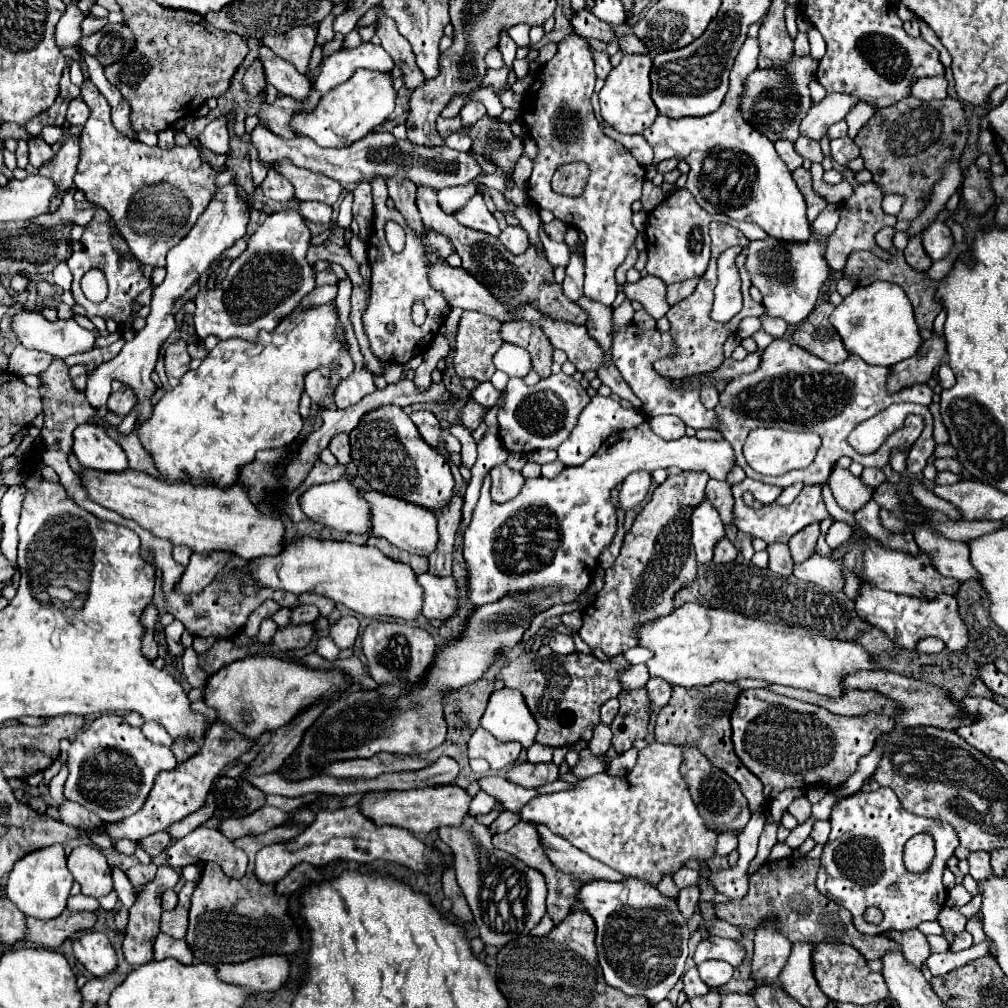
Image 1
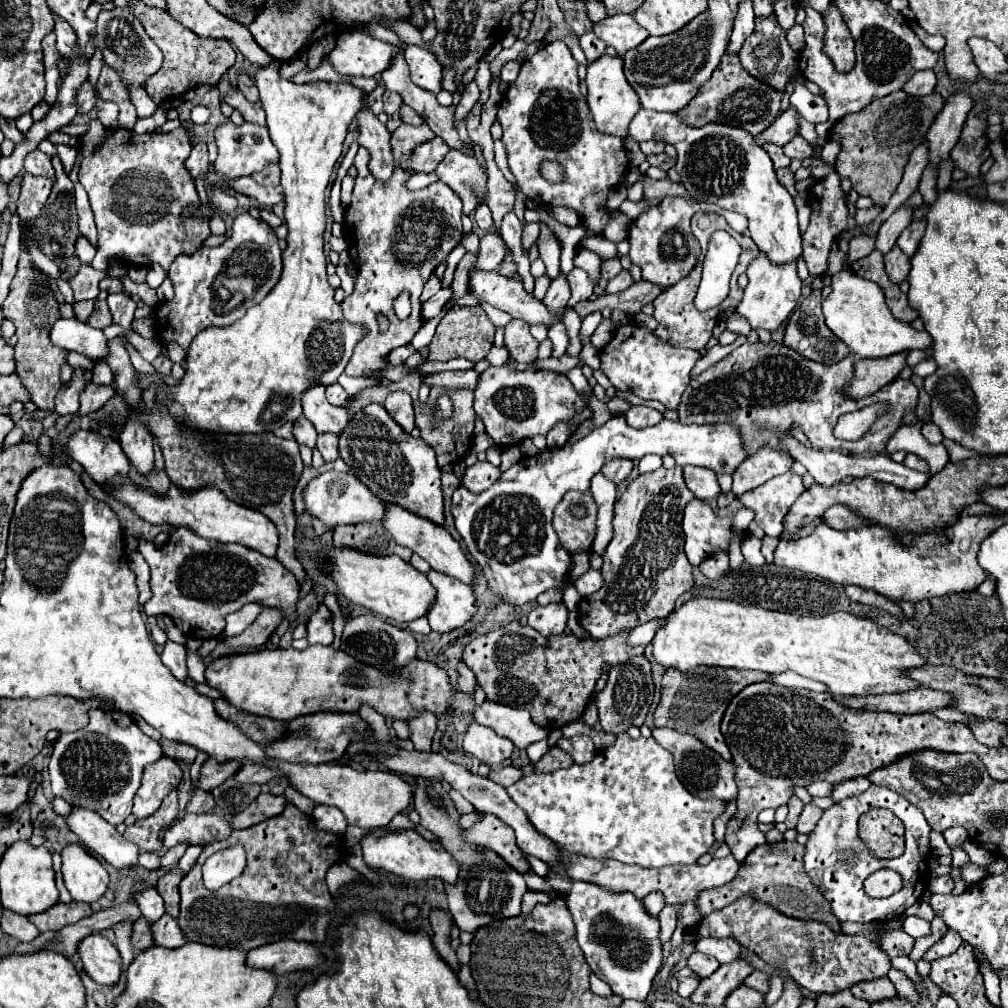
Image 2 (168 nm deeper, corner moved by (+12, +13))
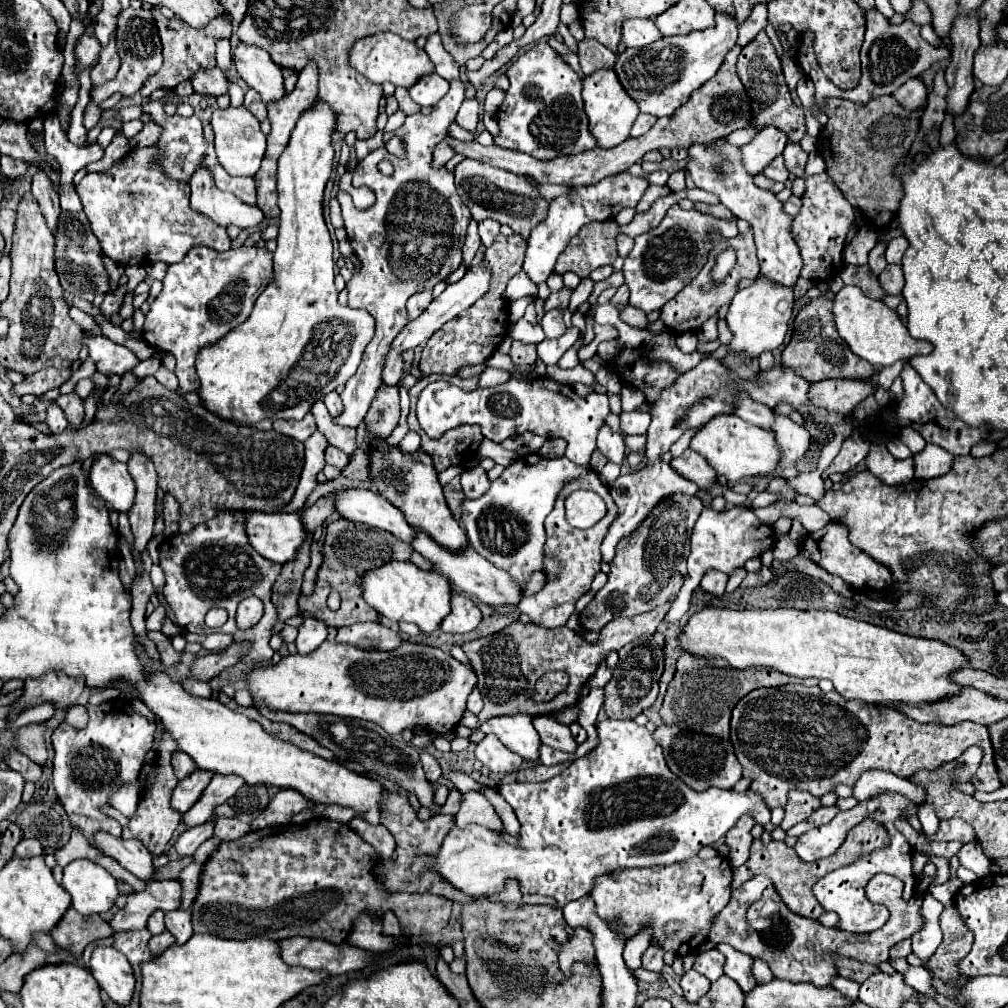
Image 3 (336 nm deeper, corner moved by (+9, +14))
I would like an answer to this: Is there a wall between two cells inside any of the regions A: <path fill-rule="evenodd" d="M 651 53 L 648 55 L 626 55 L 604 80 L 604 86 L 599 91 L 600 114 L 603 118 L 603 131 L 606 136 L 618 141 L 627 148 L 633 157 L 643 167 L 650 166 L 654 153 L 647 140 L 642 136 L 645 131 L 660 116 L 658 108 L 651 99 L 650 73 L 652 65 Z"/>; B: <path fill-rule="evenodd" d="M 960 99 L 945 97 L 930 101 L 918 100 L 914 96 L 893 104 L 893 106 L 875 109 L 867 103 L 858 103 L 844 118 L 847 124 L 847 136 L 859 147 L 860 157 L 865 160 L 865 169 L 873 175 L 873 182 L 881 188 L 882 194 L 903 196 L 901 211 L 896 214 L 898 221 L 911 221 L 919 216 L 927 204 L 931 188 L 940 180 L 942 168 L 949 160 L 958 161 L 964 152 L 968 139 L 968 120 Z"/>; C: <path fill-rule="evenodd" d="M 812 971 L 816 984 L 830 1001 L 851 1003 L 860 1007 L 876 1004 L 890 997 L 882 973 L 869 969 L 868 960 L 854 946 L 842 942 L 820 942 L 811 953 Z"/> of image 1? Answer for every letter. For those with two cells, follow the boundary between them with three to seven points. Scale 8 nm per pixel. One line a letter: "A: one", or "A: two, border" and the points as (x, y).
A: two, border (604, 122), (606, 121), (616, 131), (621, 133), (641, 135)
B: two, border (876, 109), (858, 130), (854, 139)
C: one

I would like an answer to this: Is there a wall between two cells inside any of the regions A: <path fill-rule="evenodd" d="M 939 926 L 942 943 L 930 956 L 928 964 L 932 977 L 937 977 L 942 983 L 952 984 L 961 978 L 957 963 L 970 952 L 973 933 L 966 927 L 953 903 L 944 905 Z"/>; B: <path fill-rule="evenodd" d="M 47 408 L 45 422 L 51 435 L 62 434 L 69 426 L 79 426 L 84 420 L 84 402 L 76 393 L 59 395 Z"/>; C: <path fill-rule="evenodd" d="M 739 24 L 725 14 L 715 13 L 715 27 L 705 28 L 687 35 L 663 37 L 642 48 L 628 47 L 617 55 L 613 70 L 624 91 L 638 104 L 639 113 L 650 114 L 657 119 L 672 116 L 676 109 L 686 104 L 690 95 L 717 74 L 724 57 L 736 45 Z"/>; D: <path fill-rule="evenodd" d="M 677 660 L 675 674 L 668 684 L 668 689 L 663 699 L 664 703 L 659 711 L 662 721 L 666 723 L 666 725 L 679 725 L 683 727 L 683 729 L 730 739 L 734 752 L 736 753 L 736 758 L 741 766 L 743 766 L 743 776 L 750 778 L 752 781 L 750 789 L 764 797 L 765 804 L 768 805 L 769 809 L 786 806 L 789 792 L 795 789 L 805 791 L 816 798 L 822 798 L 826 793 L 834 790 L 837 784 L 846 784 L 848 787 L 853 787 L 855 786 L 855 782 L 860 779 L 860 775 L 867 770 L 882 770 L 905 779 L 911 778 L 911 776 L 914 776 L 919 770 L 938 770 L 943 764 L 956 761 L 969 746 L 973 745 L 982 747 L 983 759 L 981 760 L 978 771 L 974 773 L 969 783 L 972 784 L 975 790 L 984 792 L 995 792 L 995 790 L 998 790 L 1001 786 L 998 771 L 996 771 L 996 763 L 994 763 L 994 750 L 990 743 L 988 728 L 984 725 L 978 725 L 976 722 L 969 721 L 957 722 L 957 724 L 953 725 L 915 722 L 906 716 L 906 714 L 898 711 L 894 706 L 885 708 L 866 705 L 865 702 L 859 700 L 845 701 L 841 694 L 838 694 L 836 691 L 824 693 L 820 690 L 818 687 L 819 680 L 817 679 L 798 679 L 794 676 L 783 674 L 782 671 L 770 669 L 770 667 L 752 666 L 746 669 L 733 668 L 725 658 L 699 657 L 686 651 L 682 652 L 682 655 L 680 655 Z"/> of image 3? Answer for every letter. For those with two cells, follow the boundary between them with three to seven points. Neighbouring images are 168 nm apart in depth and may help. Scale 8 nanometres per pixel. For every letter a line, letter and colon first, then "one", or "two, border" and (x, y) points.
A: one
B: two, border (52, 401), (60, 408), (70, 425)
C: one
D: two, border (817, 685), (791, 682), (752, 689), (732, 709), (728, 727), (729, 738)

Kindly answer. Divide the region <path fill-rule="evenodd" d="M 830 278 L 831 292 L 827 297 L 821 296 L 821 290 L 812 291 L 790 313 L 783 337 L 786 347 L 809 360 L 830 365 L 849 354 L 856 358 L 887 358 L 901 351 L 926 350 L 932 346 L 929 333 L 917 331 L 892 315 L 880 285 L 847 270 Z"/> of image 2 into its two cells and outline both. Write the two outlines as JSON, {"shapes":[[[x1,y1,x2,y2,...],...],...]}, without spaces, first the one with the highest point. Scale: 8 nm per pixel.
{"shapes":[[[847,270,839,271,830,278,831,292,822,300,825,324,847,345,850,354,856,358,887,358,901,351,926,350,932,346,929,333,917,331,910,323,892,315,880,285]],[[821,290,812,291,803,301,798,302,796,309,790,313,790,317,786,320,787,327,785,327,783,343,786,344,786,347,791,347,809,360,830,365,847,357,850,350,825,324,825,316,822,312,822,300,824,298,821,293]]]}

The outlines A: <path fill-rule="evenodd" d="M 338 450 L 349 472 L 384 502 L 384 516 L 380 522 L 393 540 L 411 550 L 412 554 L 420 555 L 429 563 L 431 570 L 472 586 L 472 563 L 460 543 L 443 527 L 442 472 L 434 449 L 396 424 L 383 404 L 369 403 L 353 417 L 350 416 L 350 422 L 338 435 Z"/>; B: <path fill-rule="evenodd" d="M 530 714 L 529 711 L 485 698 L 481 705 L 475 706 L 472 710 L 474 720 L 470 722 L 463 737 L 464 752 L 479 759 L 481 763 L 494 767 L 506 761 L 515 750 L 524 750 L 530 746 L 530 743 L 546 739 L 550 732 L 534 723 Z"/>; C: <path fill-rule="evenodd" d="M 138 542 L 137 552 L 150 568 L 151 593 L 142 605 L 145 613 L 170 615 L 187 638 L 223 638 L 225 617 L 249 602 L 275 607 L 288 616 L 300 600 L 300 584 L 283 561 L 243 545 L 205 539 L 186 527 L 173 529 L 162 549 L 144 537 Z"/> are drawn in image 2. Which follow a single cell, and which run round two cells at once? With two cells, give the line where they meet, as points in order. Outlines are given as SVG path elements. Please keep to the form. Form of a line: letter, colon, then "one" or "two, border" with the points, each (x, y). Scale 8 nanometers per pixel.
A: two, border (384, 502), (399, 504), (415, 514), (428, 518), (442, 526)
B: two, border (473, 720), (490, 727), (499, 735), (507, 737), (516, 749)
C: one

